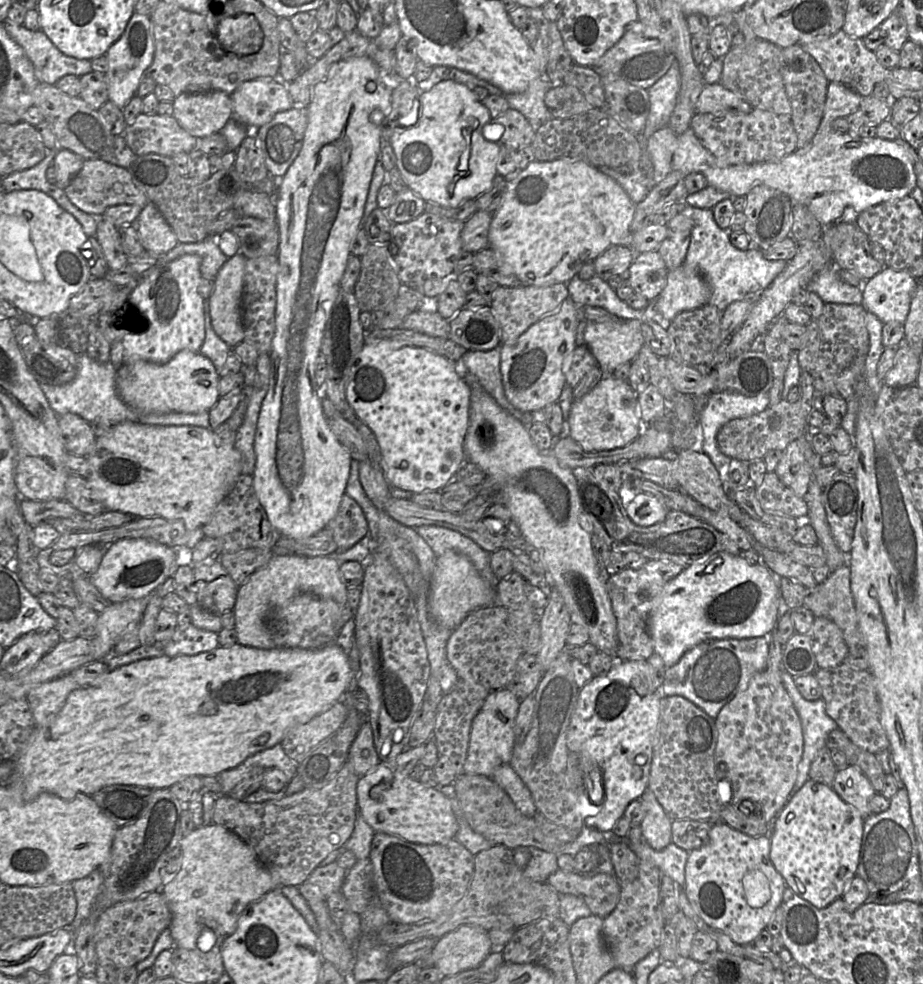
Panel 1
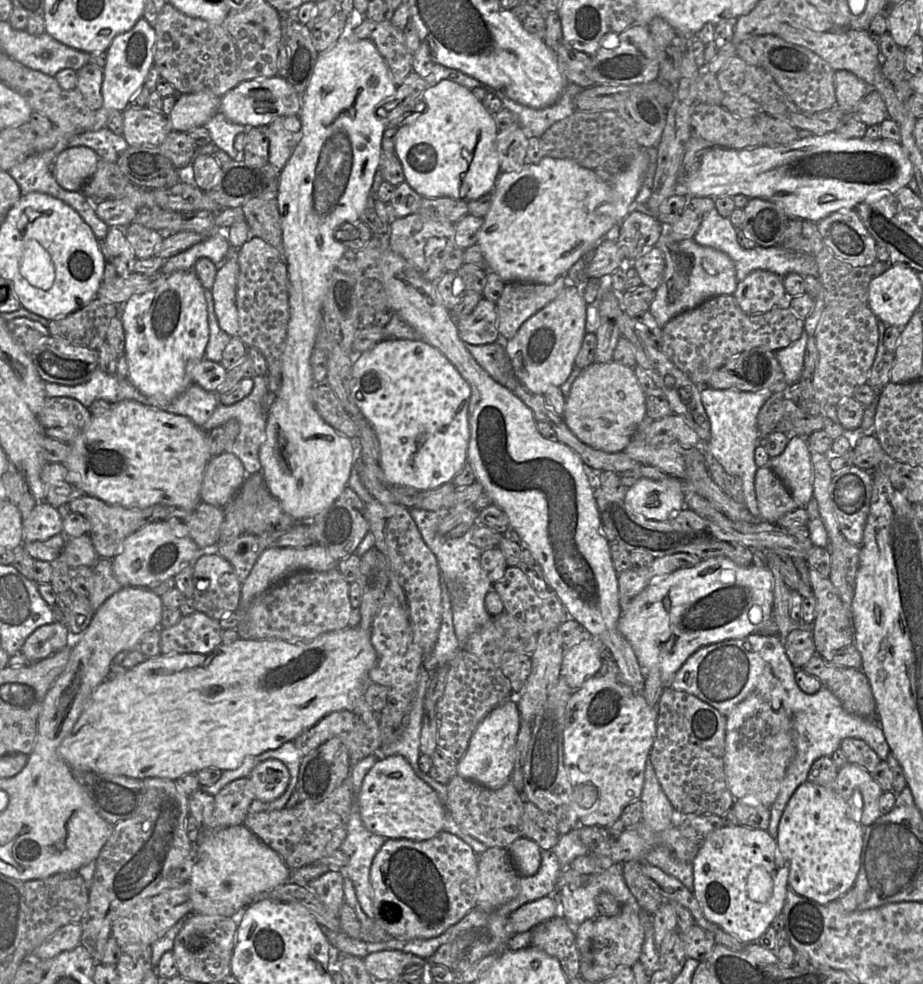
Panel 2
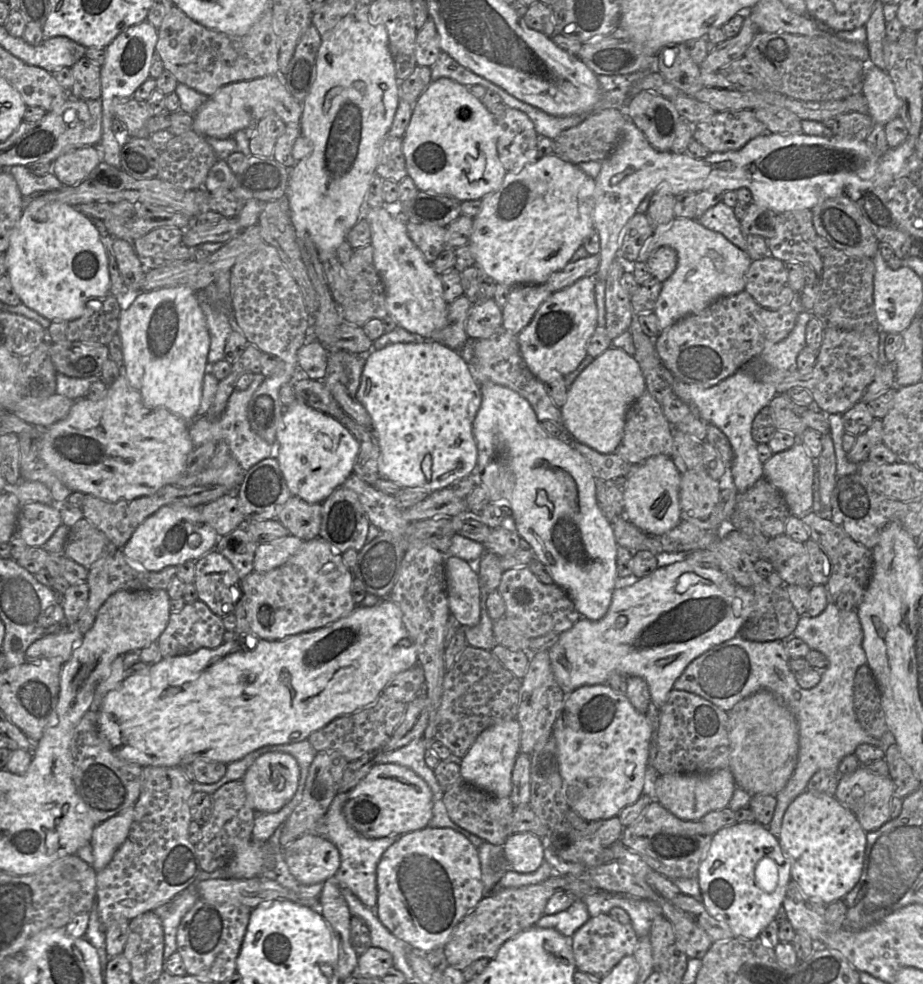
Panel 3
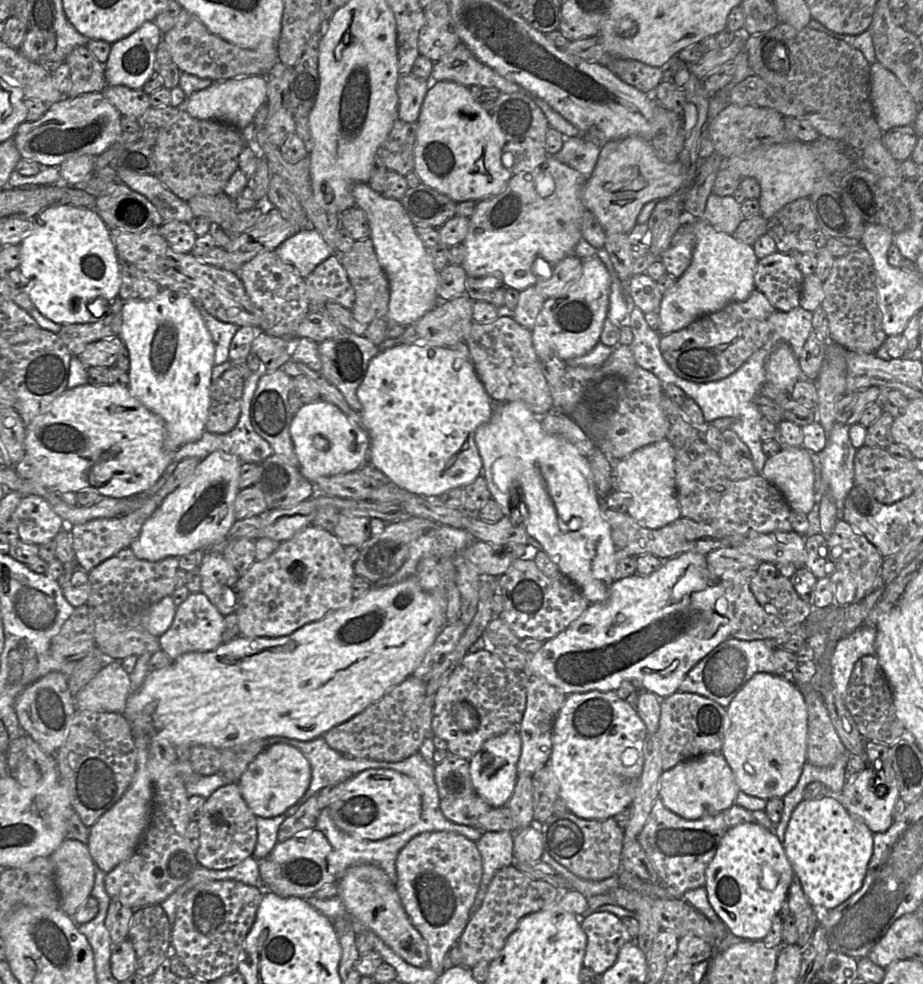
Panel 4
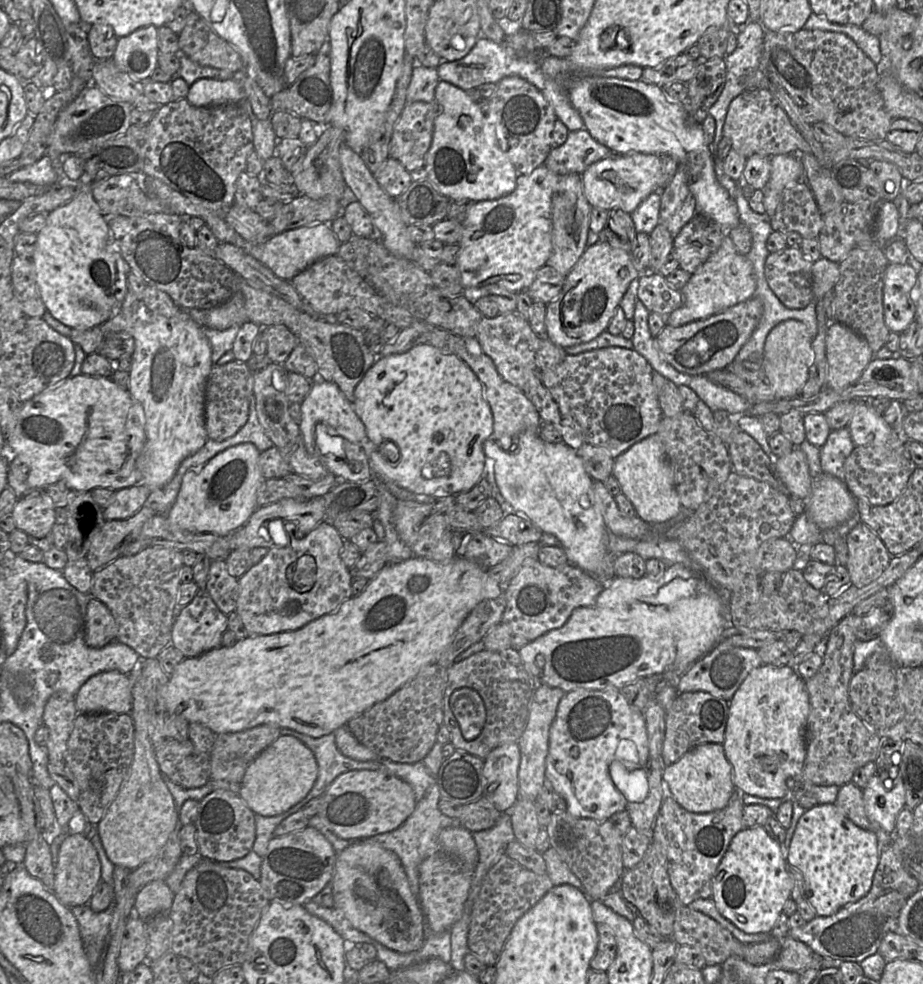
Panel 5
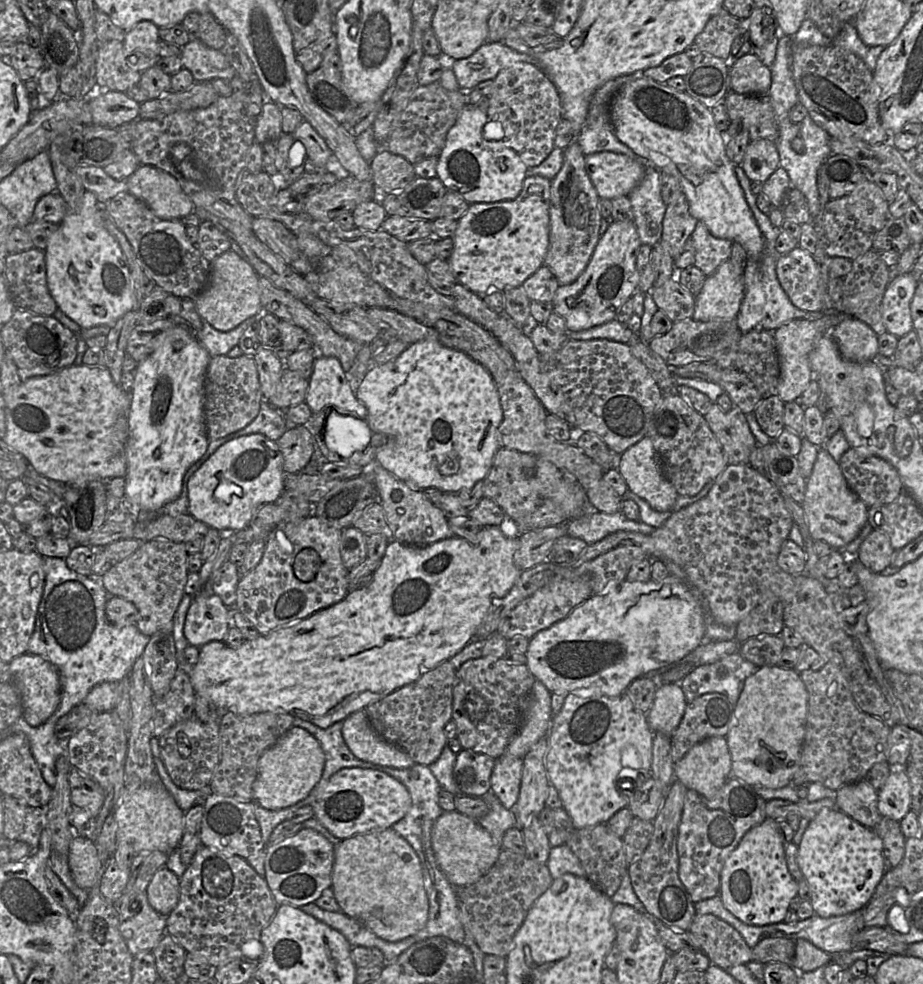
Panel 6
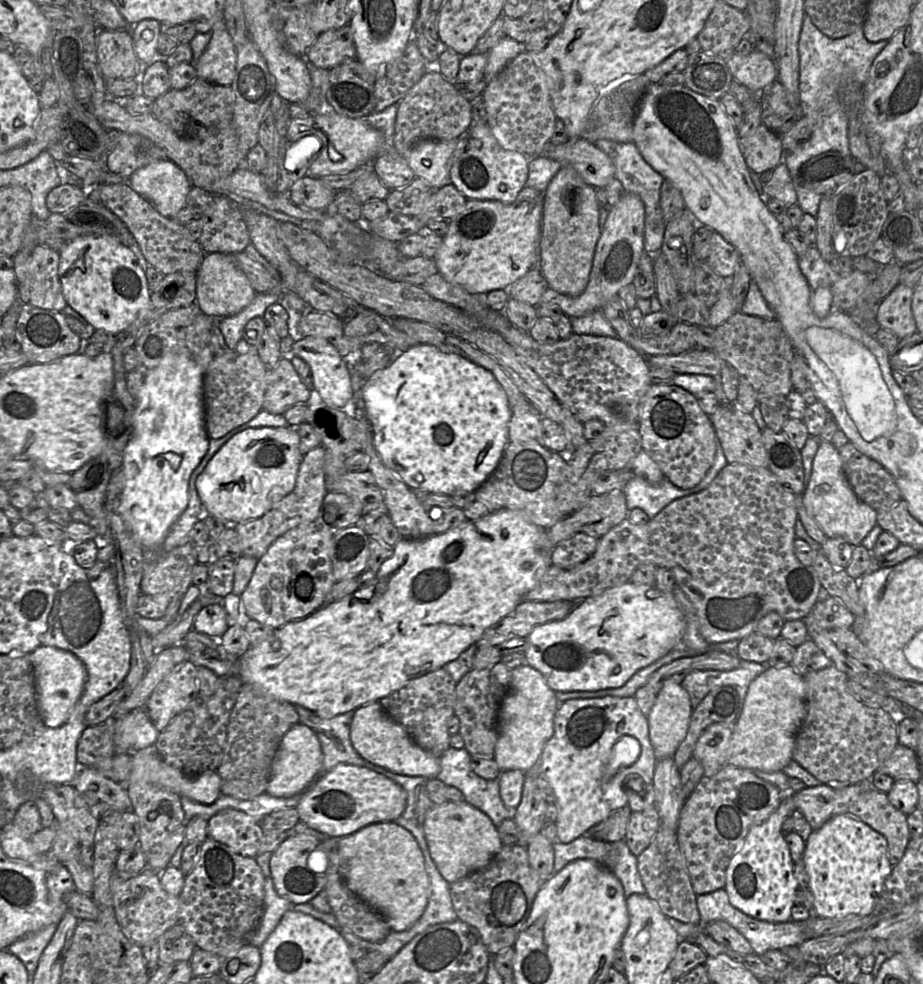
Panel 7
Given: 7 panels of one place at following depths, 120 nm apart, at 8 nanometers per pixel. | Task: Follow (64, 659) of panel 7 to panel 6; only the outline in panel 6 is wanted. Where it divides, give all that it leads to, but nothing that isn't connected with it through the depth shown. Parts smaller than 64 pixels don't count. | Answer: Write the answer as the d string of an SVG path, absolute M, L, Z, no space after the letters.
M25 652L9 663L21 696L23 717L31 726L44 723L60 703L57 669L41 656Z

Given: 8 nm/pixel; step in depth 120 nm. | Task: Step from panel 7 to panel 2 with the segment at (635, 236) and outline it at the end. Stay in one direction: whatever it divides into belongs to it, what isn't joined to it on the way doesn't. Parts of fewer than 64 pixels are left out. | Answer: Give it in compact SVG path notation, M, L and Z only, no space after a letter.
M567 283L554 300L528 318L520 326L515 336L504 343L504 350L510 360L516 378L529 391L544 394L550 386L560 386L567 380L586 334L586 309L587 303L583 297L583 288Z

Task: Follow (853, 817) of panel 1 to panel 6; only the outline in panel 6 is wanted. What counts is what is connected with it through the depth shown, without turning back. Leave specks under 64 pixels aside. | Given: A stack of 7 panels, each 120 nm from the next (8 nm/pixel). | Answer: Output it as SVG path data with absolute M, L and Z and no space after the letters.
M837 808L823 809L810 821L798 845L797 863L808 882L814 913L823 918L863 909L887 871L882 839Z

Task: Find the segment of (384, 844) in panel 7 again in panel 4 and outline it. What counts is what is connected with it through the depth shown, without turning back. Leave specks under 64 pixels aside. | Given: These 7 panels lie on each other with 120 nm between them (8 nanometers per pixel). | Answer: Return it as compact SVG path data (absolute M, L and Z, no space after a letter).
M371 864L352 866L336 882L336 885L338 896L353 919L375 932L407 963L416 967L430 965L427 942L410 921L395 884L383 869Z

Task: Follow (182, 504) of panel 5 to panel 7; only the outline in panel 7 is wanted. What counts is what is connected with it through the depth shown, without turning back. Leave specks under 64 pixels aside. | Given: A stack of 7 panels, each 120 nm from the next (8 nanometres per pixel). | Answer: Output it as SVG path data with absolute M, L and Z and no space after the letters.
M295 427L248 428L230 438L196 479L203 512L233 526L264 515L295 487L303 455Z

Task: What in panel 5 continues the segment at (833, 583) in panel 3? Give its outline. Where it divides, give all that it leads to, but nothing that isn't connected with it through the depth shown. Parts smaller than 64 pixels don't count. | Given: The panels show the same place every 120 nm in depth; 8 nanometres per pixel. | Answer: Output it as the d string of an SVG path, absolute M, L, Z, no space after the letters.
M858 523L846 536L848 561L846 568L851 584L863 587L881 576L892 556L881 538L865 523Z

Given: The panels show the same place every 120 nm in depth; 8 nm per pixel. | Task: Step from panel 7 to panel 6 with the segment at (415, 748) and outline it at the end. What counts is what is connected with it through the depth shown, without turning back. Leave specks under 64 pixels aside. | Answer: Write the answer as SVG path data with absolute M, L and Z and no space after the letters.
M365 709L354 711L344 719L342 736L353 755L362 761L393 768L409 768L415 764L407 753L375 732Z

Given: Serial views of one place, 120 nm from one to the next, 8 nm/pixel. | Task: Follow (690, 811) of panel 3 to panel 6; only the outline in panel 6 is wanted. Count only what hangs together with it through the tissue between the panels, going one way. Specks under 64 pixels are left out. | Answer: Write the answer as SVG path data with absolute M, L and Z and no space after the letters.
M714 736L695 744L674 765L674 780L706 799L713 799L731 776L732 759L726 737Z

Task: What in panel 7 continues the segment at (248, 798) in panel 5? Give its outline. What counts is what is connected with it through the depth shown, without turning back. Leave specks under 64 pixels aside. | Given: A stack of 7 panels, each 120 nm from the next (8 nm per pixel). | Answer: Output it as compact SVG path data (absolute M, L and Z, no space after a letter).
M302 723L293 725L282 737L271 764L266 793L288 798L302 792L313 780L323 763L321 743L316 733Z

